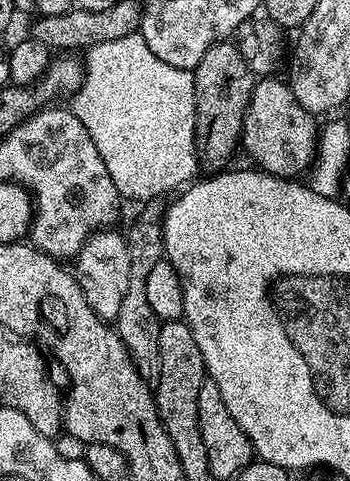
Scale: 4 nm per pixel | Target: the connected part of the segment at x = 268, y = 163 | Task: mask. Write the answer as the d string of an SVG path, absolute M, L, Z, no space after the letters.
M258 79L243 118L240 147L254 160L256 167L273 176L297 178L308 173L317 155L319 124L314 113L303 110L284 79Z

